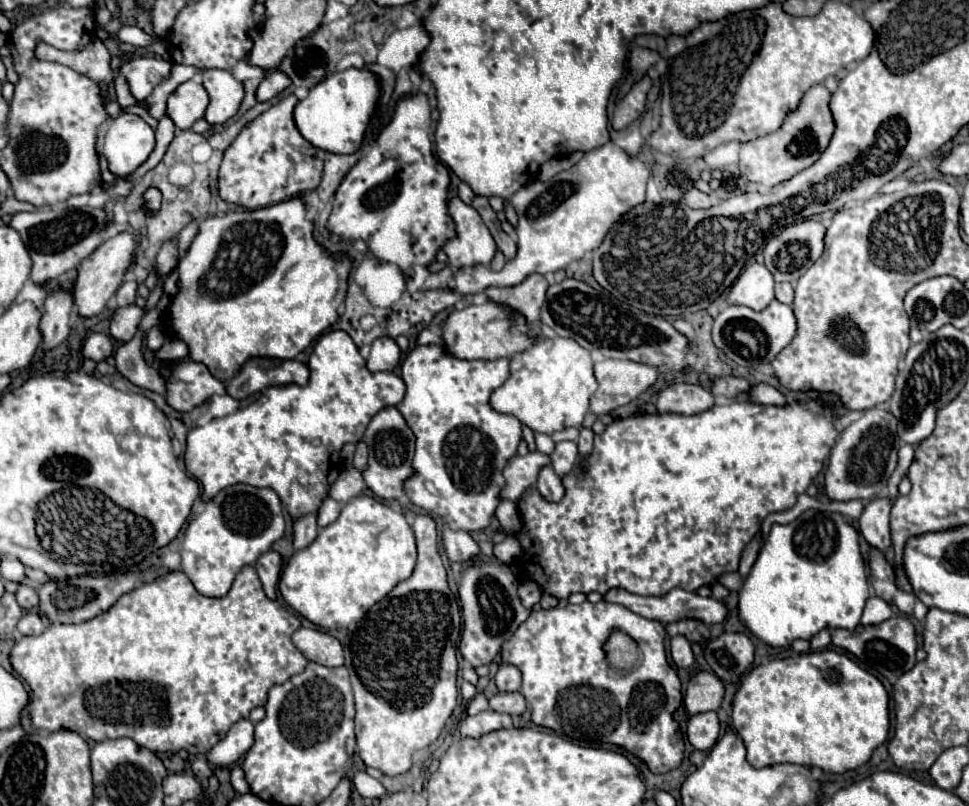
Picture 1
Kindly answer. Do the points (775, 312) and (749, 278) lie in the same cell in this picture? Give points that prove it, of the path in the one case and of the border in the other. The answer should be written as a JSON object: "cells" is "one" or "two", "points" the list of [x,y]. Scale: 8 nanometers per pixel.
{"cells":"two","points":[[725,304],[748,306],[750,309],[761,311],[767,308],[767,306],[769,306],[769,304],[775,299]]}

